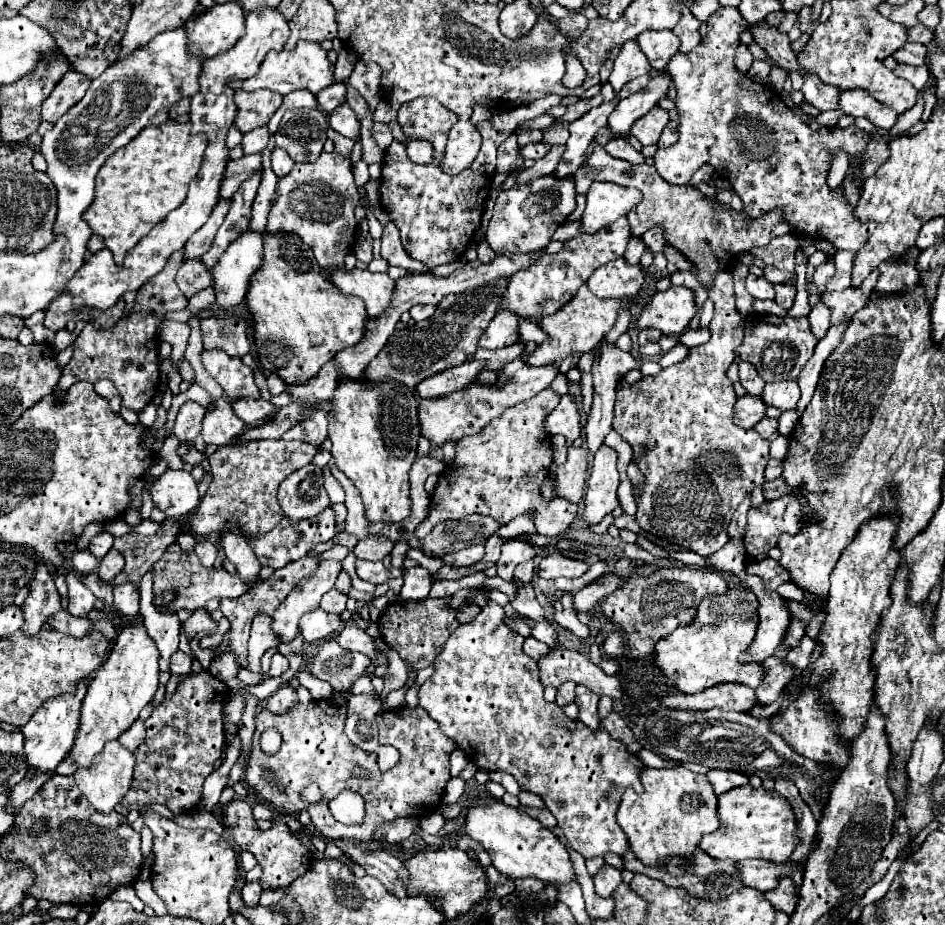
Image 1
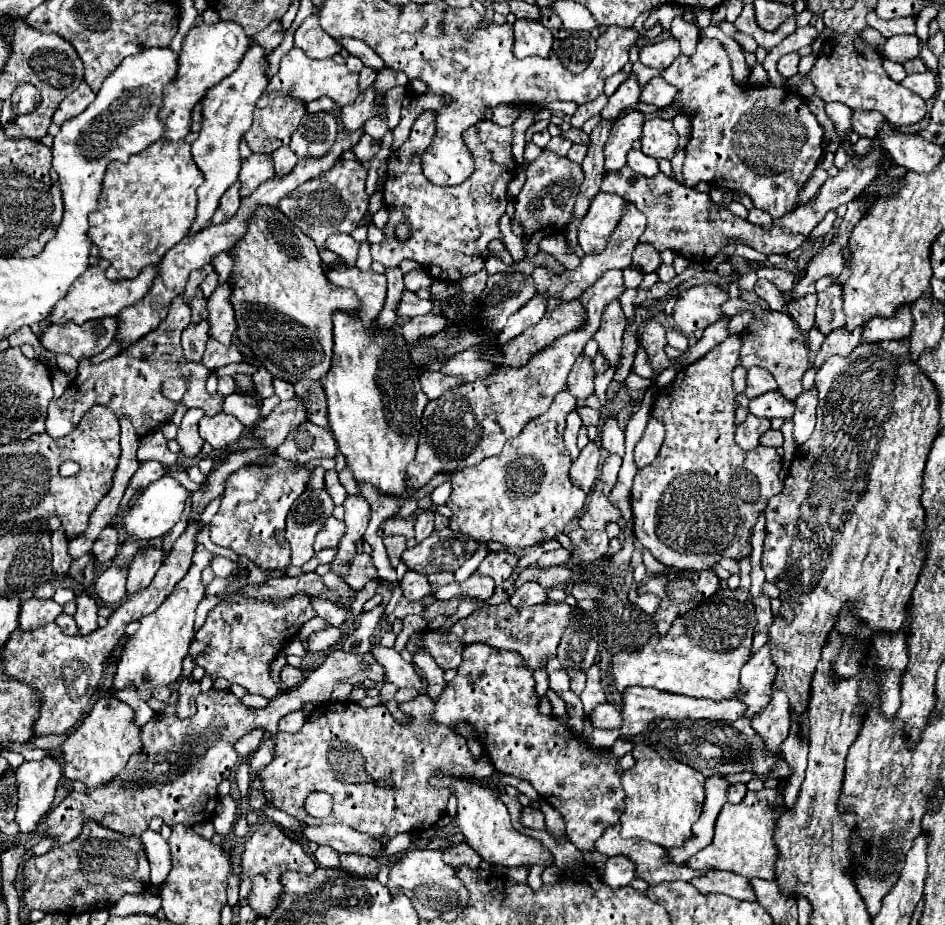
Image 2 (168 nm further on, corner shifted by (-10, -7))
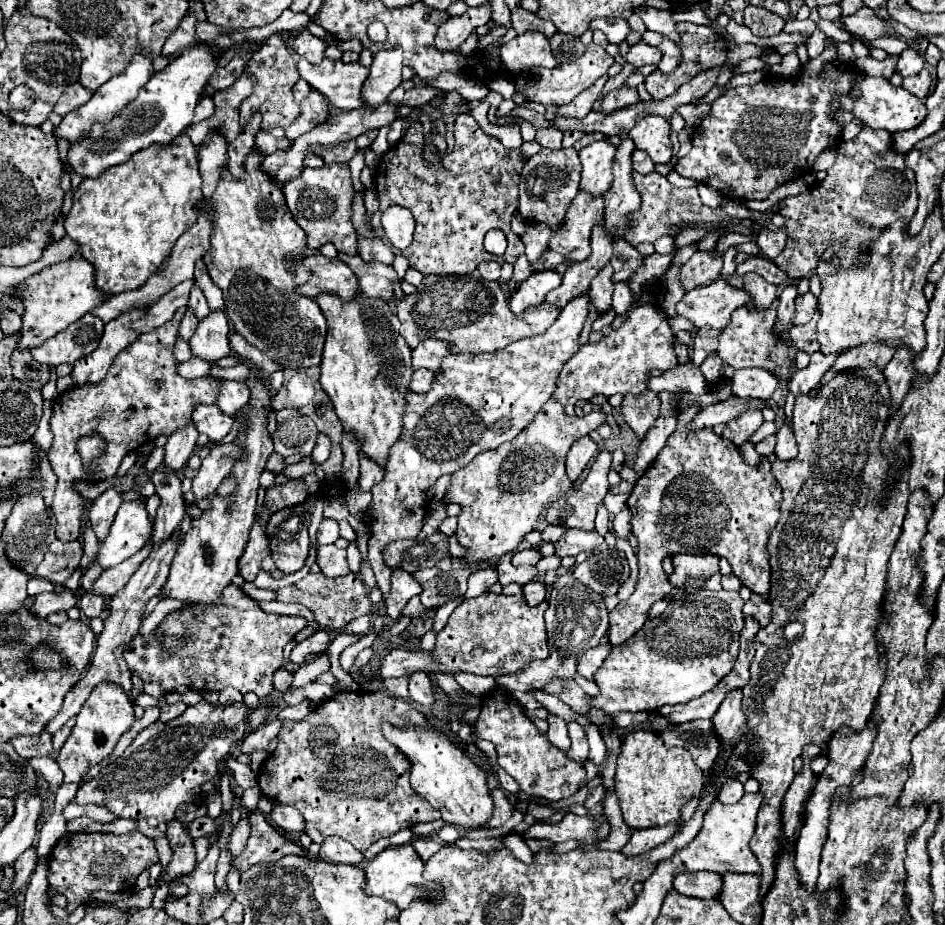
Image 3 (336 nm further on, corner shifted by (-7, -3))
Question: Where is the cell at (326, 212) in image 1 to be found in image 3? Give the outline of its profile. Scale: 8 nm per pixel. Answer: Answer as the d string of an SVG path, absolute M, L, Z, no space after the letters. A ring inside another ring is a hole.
M347 164L305 168L297 178L289 180L283 186L283 192L295 222L307 234L307 248L317 250L325 242L331 242L339 252L345 252L349 256L357 254L357 236L353 236L353 224L349 220L353 184L351 184L351 174Z

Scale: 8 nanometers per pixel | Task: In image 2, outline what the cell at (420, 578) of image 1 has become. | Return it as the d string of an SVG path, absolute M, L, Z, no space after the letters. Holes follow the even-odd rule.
M408 570L408 572L404 574L404 578L400 580L400 588L402 588L404 596L410 598L410 600L414 600L414 602L424 600L424 598L430 594L430 584L428 584L428 580L426 580L422 574L410 572L410 570Z

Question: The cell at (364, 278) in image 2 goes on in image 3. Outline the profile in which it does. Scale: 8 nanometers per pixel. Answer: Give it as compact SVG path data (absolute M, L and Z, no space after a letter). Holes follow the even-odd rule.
M307 254L301 264L311 270L311 278L297 286L301 296L315 298L319 292L339 294L343 300L351 300L359 292L357 276L339 258L325 258L321 254Z

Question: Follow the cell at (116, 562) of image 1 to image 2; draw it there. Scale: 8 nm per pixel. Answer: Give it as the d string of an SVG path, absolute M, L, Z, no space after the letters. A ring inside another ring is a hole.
M108 566L98 580L94 582L96 586L96 596L106 602L114 604L126 598L126 578L128 578L128 568L130 566Z

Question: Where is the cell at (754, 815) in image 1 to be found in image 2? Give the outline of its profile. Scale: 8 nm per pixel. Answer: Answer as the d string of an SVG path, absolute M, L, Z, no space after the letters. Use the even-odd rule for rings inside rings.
M764 788L760 792L746 792L740 804L724 804L720 816L716 820L716 834L712 844L700 850L688 864L692 868L714 868L714 870L730 870L744 878L764 878L776 880L776 856L778 848L774 842L774 832L778 818L786 812L782 792Z

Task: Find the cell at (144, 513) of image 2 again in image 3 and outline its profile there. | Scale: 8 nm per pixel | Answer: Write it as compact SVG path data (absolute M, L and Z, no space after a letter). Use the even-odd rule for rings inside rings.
M141 500L123 502L115 522L109 528L109 534L105 540L99 540L99 550L95 556L95 564L103 570L109 570L129 556L133 556L137 550L143 548L151 534L149 518L145 504Z

